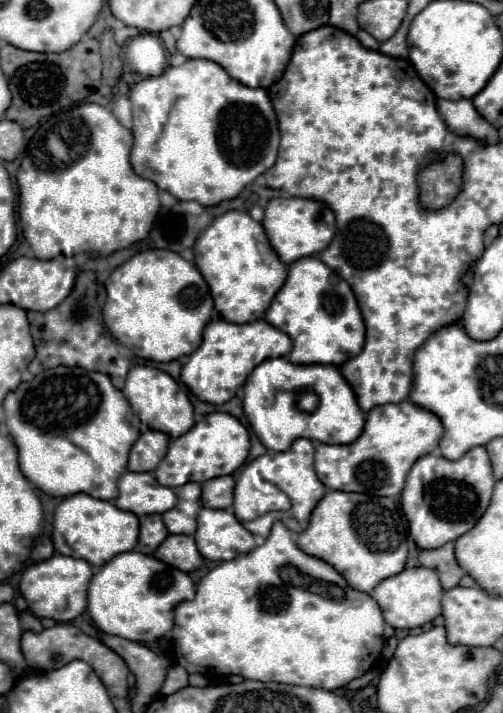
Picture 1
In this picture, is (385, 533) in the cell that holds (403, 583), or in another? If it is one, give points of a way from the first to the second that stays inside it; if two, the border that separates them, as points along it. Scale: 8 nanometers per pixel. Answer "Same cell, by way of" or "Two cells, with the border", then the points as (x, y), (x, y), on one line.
Two cells, with the border (370, 594), (381, 581), (393, 575), (398, 575), (408, 566)

